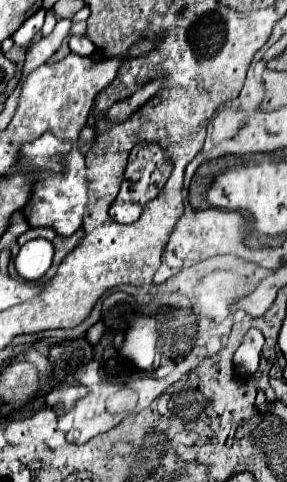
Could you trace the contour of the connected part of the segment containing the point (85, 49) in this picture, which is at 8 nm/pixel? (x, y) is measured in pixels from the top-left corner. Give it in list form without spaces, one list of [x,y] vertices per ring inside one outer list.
[[[73,35],[69,39],[69,47],[71,47],[71,53],[77,53],[77,55],[91,55],[95,51],[95,45],[87,35]]]

